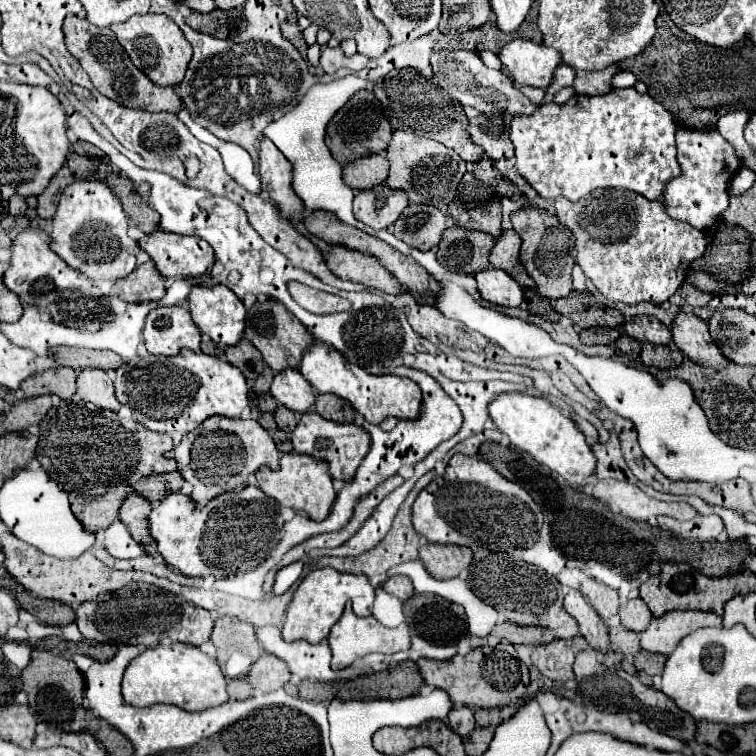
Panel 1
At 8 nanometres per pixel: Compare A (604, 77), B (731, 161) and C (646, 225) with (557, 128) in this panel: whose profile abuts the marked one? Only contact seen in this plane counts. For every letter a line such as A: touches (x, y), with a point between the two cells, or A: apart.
A: touches (593, 95)
B: touches (678, 163)
C: touches (608, 188)

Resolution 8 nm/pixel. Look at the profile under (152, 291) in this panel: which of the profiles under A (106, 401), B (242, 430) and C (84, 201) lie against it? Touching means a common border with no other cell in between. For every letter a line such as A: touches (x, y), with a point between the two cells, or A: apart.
A: apart
B: apart
C: touches (127, 275)

